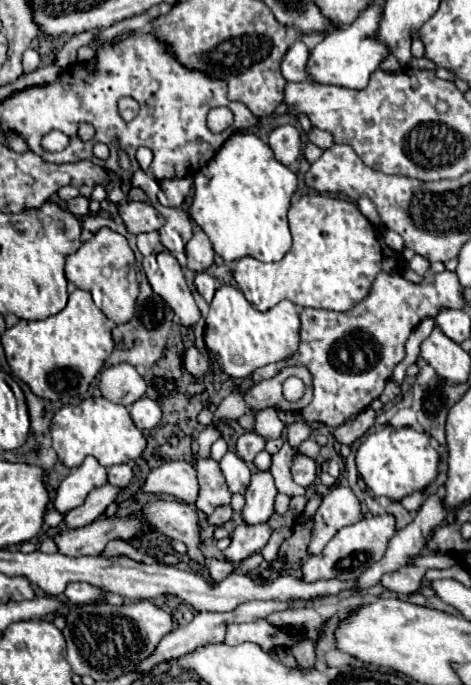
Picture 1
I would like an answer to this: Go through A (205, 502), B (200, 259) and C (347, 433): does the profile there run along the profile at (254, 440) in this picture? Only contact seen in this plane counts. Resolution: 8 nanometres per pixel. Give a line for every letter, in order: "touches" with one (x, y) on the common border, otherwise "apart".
A: apart
B: apart
C: apart

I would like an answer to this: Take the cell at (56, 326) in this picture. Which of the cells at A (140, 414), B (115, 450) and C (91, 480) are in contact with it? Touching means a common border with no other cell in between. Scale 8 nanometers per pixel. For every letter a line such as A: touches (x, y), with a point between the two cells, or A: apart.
A: apart
B: touches (72, 402)
C: apart

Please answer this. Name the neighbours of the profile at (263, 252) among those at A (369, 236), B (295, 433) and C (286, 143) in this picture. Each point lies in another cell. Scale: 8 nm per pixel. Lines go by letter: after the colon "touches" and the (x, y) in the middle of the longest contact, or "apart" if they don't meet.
A: touches (287, 250)
B: apart
C: touches (275, 156)

